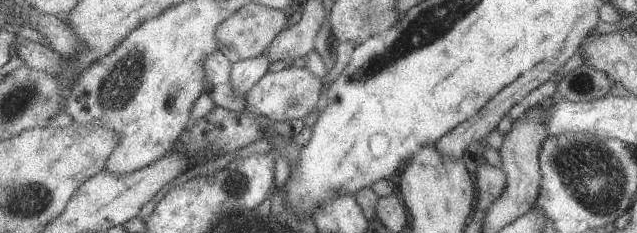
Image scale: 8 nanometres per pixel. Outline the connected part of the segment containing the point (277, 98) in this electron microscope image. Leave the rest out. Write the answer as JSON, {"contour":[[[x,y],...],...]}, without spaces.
{"contour":[[[288,65],[276,72],[266,72],[245,93],[247,106],[258,116],[263,116],[273,122],[288,120],[303,120],[308,113],[317,113],[316,101],[320,99],[322,83],[320,78],[310,73],[306,66],[297,67]]]}

